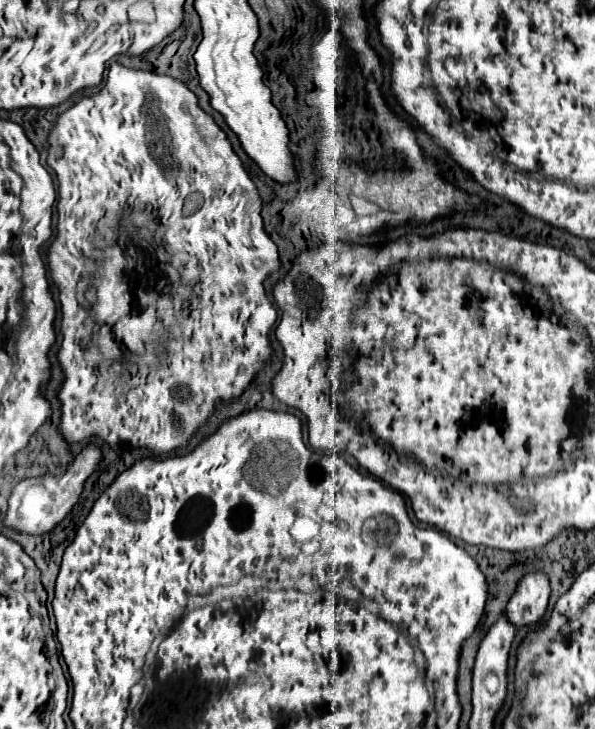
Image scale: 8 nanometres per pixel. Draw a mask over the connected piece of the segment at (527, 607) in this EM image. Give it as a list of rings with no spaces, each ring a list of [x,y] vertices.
[[[537,569],[533,573],[527,573],[513,593],[513,597],[507,603],[507,617],[515,627],[521,625],[533,625],[537,623],[547,609],[549,601],[549,577],[543,569]]]

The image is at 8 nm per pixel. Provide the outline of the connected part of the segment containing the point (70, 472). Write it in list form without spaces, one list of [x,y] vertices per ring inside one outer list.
[[[91,445],[91,447],[85,447],[75,457],[75,461],[69,465],[69,469],[65,471],[65,475],[61,475],[61,477],[43,475],[43,477],[21,481],[13,489],[13,493],[9,497],[9,509],[5,513],[3,523],[7,527],[19,529],[19,531],[31,533],[31,535],[43,533],[47,529],[53,529],[53,525],[57,525],[57,521],[61,521],[71,511],[71,507],[77,503],[77,499],[79,499],[79,495],[83,491],[83,483],[95,471],[99,459],[101,459],[101,451]]]

